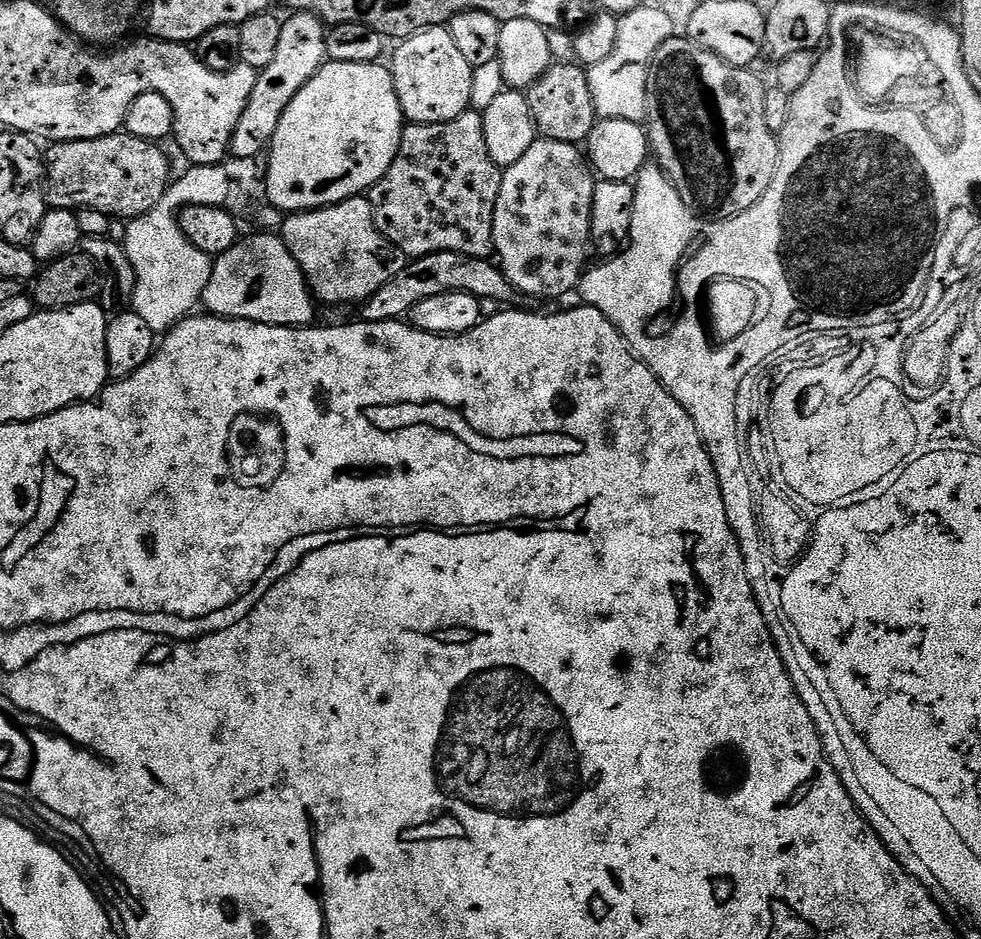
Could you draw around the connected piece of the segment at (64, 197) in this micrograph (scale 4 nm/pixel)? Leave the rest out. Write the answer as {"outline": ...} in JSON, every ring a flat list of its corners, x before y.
{"outline":[[123,130,93,140,53,143,49,148,52,148,46,152,46,204,49,209,93,208,117,220,136,220,158,206,173,175,168,156,159,143,134,138]]}

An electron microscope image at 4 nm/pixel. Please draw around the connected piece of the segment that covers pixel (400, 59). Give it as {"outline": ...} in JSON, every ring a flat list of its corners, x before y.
{"outline":[[447,27,424,28,399,41,392,52,390,71,405,121,414,124,441,124,458,118,471,109,473,68,458,50]]}

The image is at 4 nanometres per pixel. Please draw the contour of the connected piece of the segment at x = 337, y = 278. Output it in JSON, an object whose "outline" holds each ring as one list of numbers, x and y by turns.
{"outline":[[363,195,352,196,340,204,331,204,328,208,315,208,312,212,298,212,287,217,282,231,284,244,294,254,298,266,308,283,308,289,321,305,324,304,357,304,363,305,386,282,390,282,409,264,409,257,405,256,394,242,390,242,378,230,374,222,372,204]]}

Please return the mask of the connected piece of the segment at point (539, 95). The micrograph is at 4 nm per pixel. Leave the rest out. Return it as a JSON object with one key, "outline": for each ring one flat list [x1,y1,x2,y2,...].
{"outline":[[553,63,542,74,542,78,538,78,527,88,526,95,537,133,543,139,580,146,587,141,590,130,594,130,598,117,594,94,590,94,588,73,579,63,571,63]]}

